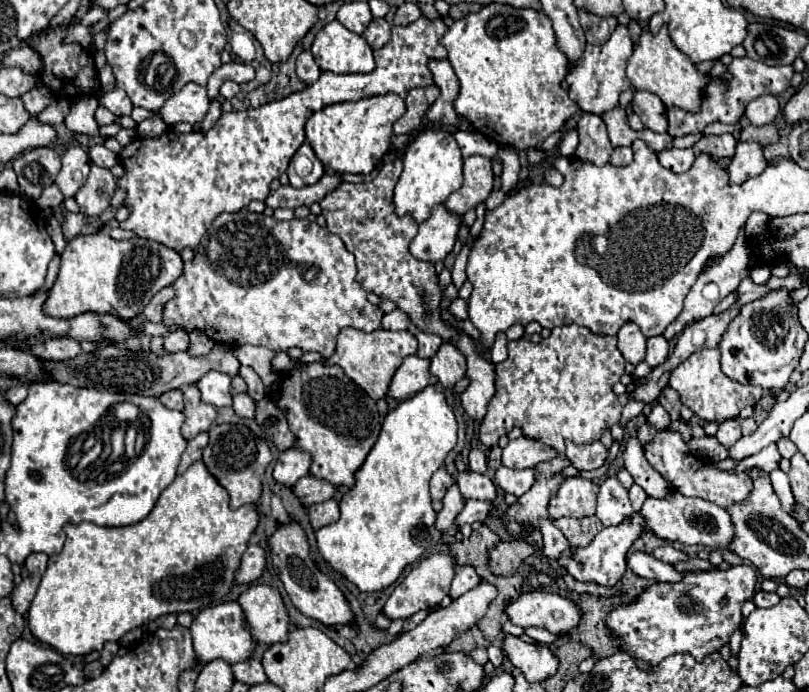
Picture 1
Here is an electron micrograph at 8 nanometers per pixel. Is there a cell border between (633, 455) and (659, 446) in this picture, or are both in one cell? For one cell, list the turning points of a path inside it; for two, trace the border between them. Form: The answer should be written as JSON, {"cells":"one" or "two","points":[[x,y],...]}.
{"cells":"two","points":[[644,445],[644,453],[649,464],[667,480],[671,481],[674,491]]}

